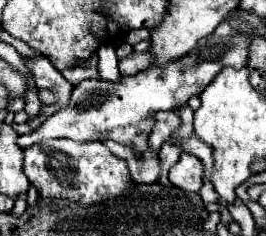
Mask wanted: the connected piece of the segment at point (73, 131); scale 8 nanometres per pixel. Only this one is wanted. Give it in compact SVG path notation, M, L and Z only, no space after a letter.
M222 21L210 37L198 41L198 45L186 53L184 57L170 61L162 67L152 65L136 75L124 75L120 81L102 81L102 79L86 79L74 87L70 105L62 109L62 113L54 113L44 121L40 129L28 135L20 135L18 145L22 149L46 141L68 137L72 141L102 141L114 139L124 145L138 145L138 149L146 149L148 135L154 127L154 113L176 109L188 103L190 97L200 95L206 85L218 75L218 71L226 65L240 69L248 61L248 37L234 33L226 21Z

